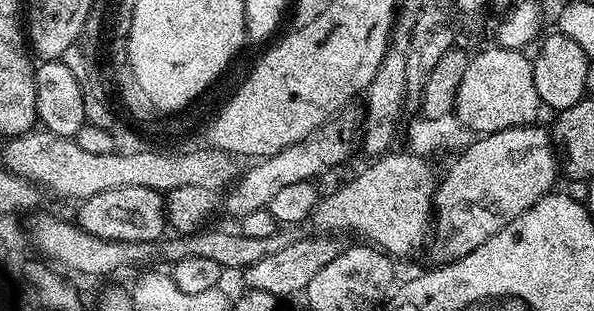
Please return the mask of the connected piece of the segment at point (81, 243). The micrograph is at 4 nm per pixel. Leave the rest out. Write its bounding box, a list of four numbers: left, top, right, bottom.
[34,216,294,276]

